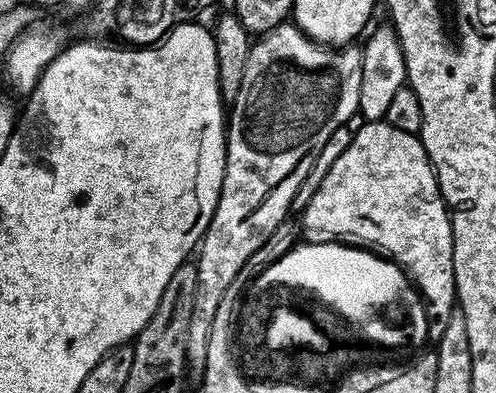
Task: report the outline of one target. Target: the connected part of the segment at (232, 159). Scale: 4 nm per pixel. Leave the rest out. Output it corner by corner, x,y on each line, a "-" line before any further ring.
285,21
279,23
274,29
270,29
266,34
259,36
251,44
249,49
249,59
246,61
246,69
242,78
242,85
239,86
237,99
230,103
230,110
226,115
226,138
228,148
226,149
226,165
224,166
224,180
222,189
218,197
218,205
214,209
214,217
210,225
204,230
204,237
200,240
198,256
195,260
198,269
198,293
194,301
194,317
190,317
190,333
186,341
188,350
188,367
196,370
196,373
203,372
204,362
206,361
206,349
210,345
210,329
214,325
214,313
218,313
218,305
229,294
228,290
232,287
232,282
240,275
240,270
247,265
252,259
252,254
275,233
280,227
280,222
288,215
288,210
292,207
292,202
296,199
296,194
300,191
300,186
308,179
308,174
312,171
316,159
312,154
319,147
324,147
328,143
328,138
347,121
353,114
354,116
360,110
360,90
362,89
362,57
363,50
359,46
349,45
346,47
330,48
325,47
322,43
316,43
313,39
308,38
299,27
291,22

